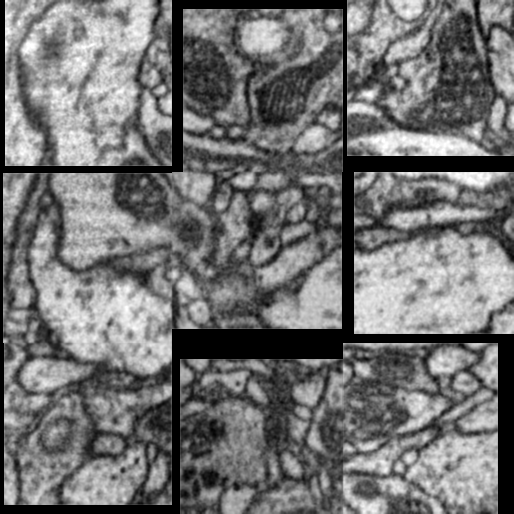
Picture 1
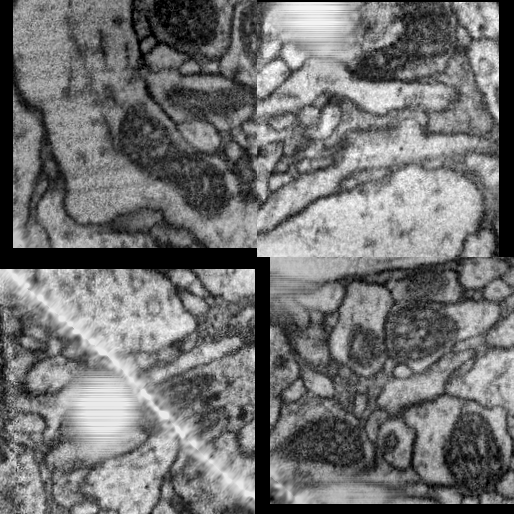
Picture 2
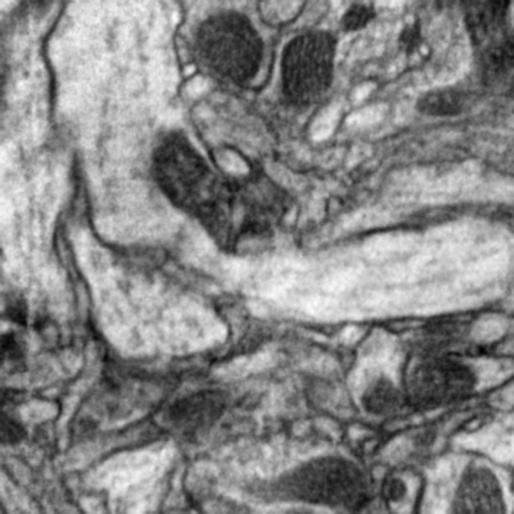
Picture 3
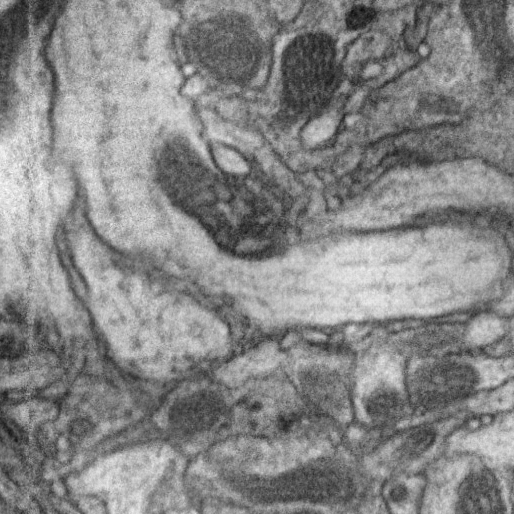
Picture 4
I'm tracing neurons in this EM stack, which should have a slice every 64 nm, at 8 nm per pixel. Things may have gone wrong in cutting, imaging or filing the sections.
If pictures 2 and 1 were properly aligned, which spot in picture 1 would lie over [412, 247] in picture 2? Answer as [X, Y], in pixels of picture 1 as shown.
[432, 313]

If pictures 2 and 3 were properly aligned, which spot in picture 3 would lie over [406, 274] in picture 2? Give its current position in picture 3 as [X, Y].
[426, 323]

